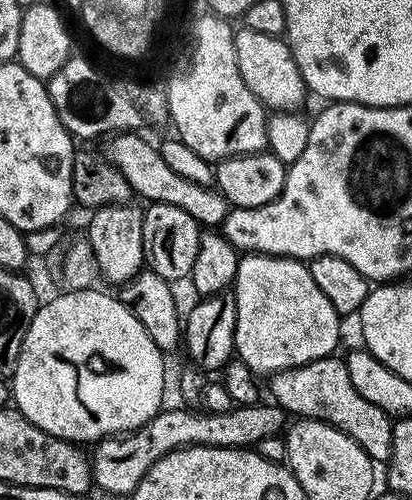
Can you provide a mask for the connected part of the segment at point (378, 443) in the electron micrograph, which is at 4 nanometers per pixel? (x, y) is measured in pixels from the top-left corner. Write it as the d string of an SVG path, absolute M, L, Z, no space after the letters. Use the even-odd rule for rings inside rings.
M332 356L313 360L304 366L280 370L270 375L271 394L274 405L287 411L296 419L311 418L315 422L328 422L343 433L350 436L354 442L371 457L376 464L386 464L391 460L391 431L393 420L377 404L369 404L353 388L349 380L349 368L342 357Z

